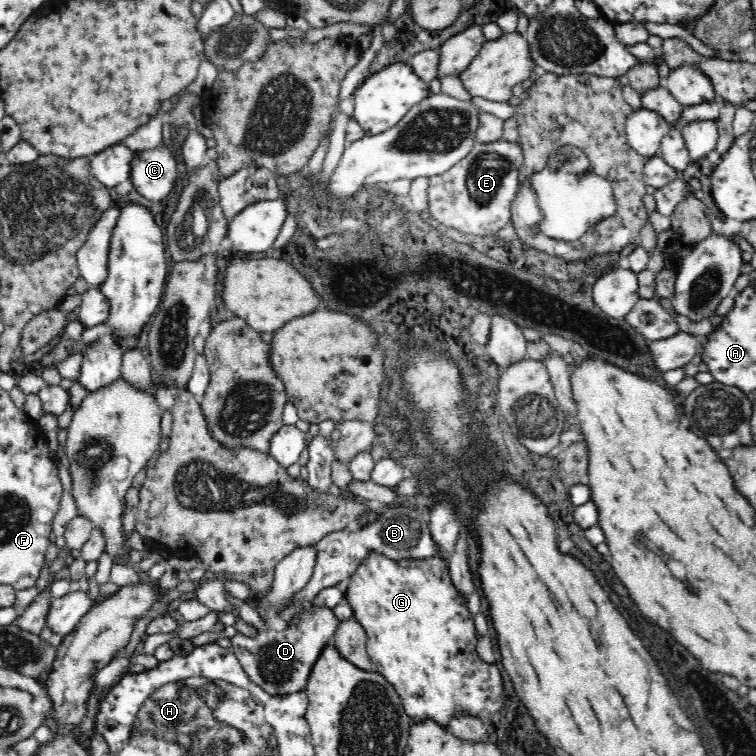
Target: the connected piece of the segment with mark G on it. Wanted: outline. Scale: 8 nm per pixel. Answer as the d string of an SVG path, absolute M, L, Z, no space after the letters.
M372 551L342 584L353 618L365 630L366 650L374 663L374 671L393 685L403 700L404 710L415 718L416 724L432 718L445 727L456 711L480 718L500 710L503 705L502 674L495 664L484 663L476 654L479 639L475 635L473 616L466 607L466 598L451 581L447 564L437 556L395 561Z

